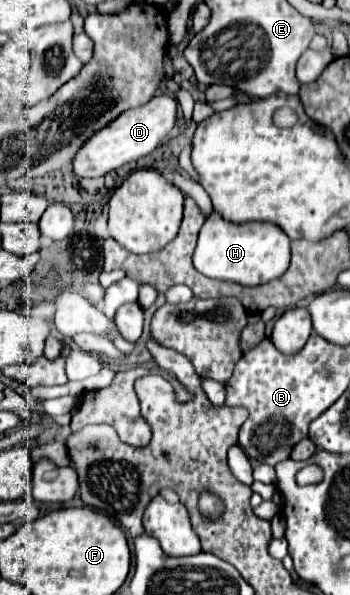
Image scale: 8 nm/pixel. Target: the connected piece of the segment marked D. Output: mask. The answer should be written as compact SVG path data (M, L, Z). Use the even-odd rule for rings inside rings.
M166 94L154 96L150 102L122 112L118 118L114 118L114 122L110 122L110 126L98 130L98 134L92 134L82 144L82 150L78 150L78 154L74 156L72 172L78 178L100 178L110 170L116 170L128 162L136 162L138 158L150 154L168 136L174 124L176 124L176 100Z

